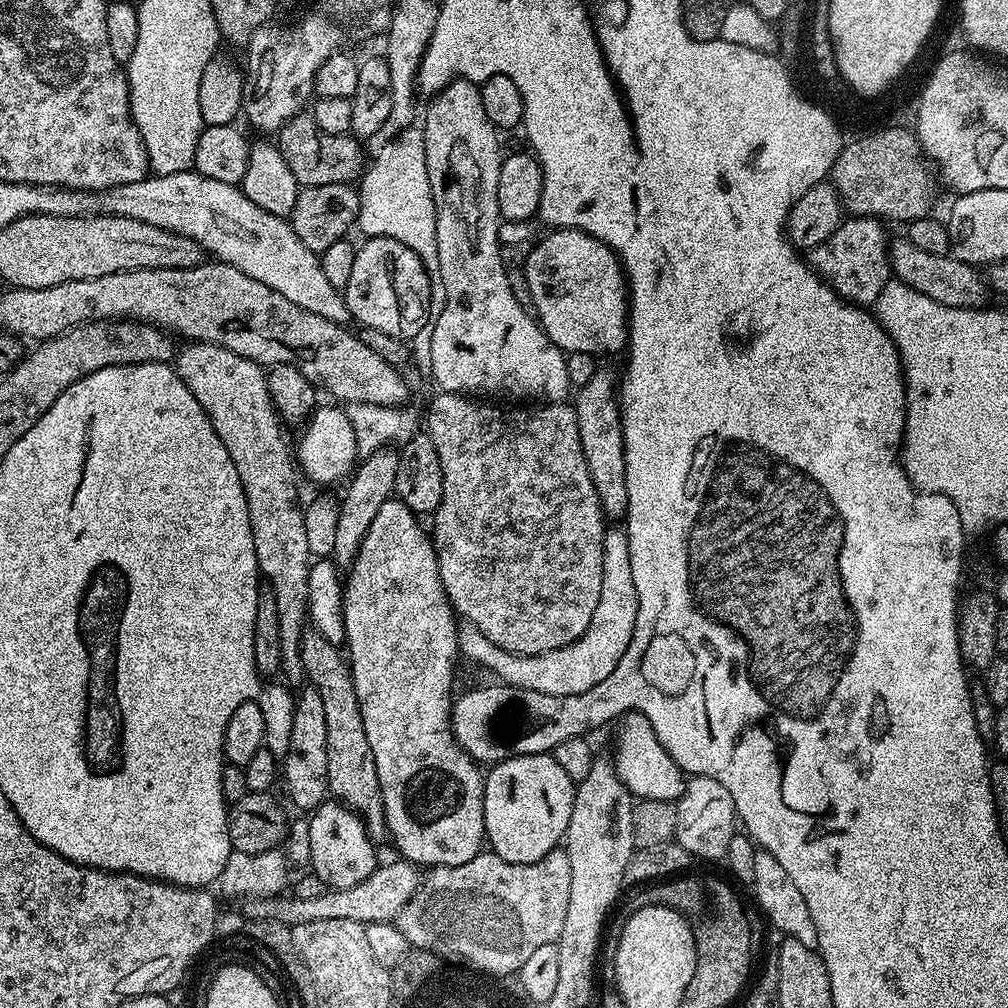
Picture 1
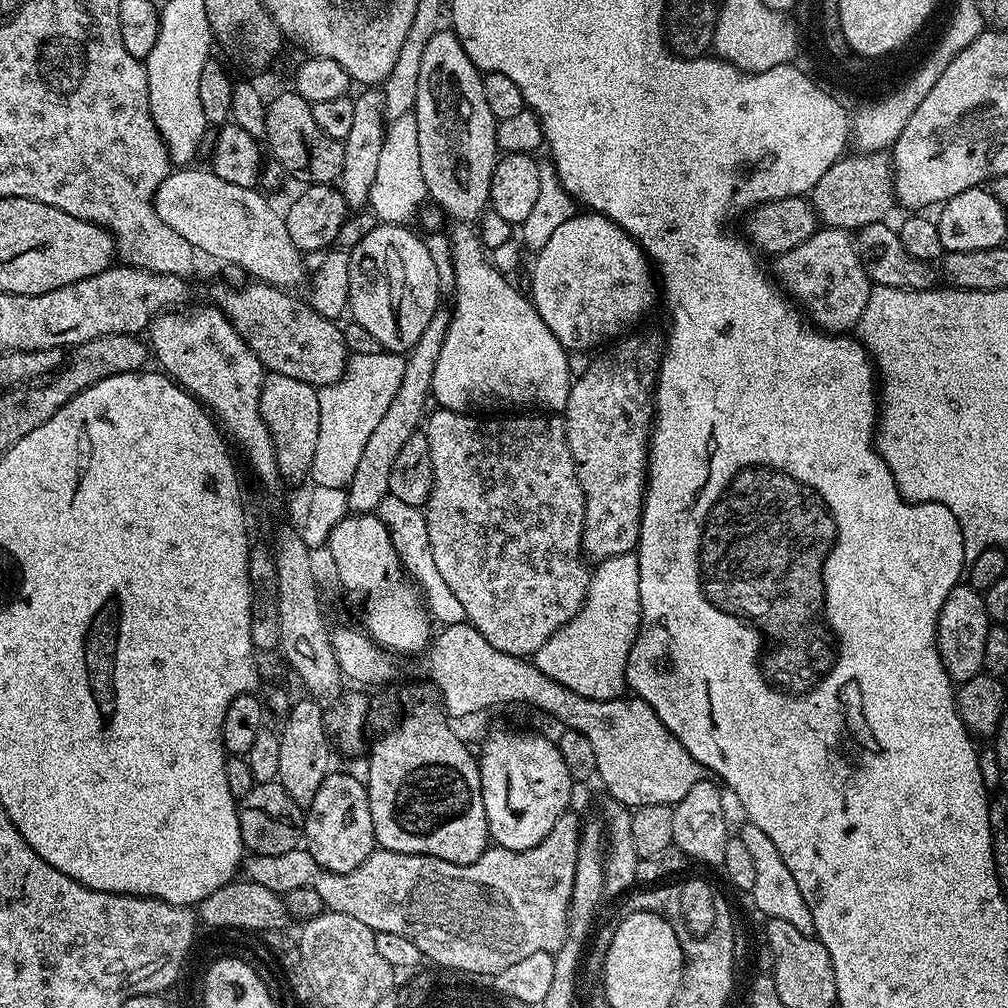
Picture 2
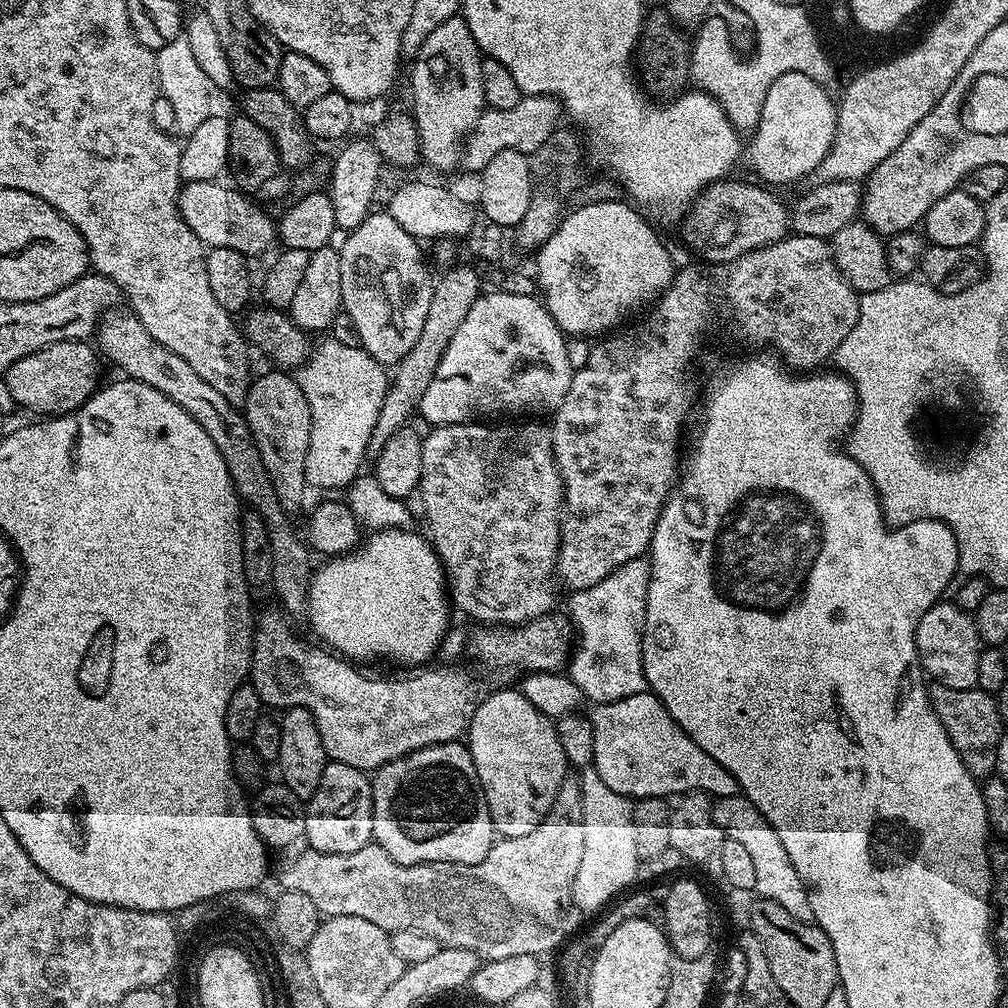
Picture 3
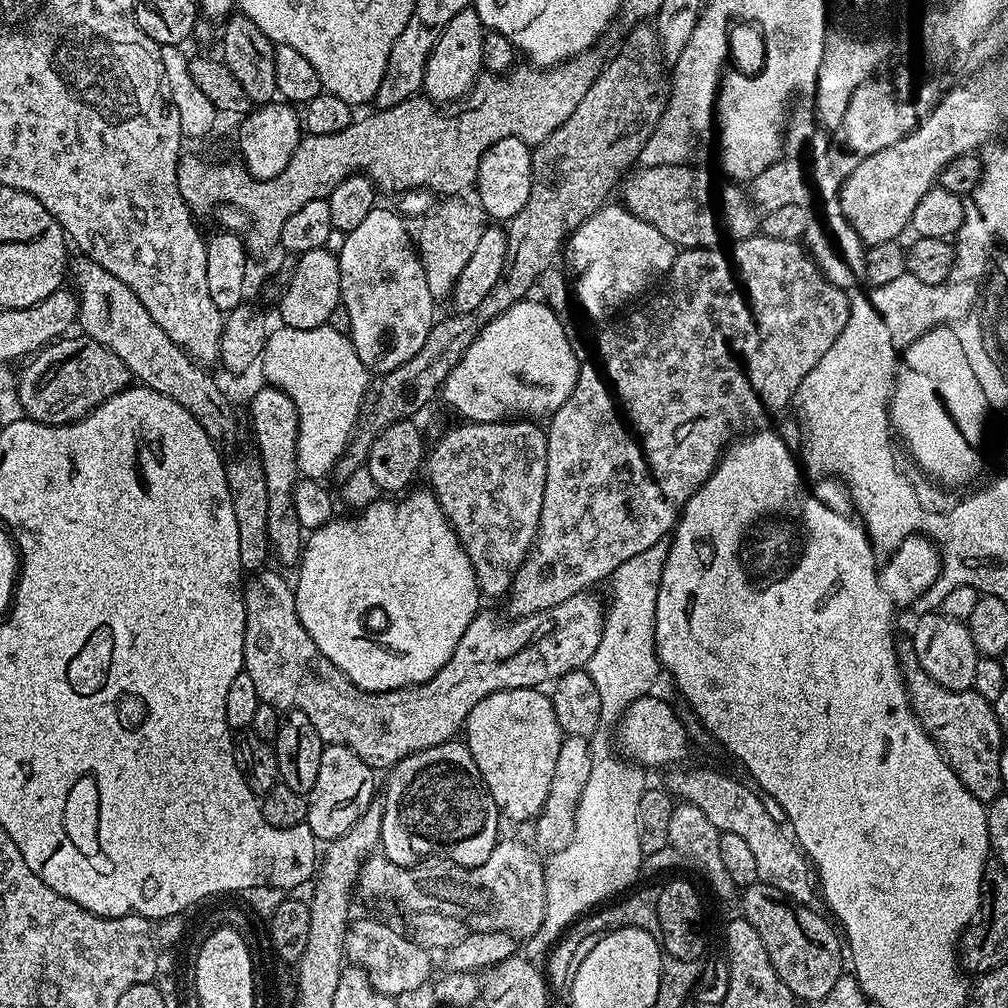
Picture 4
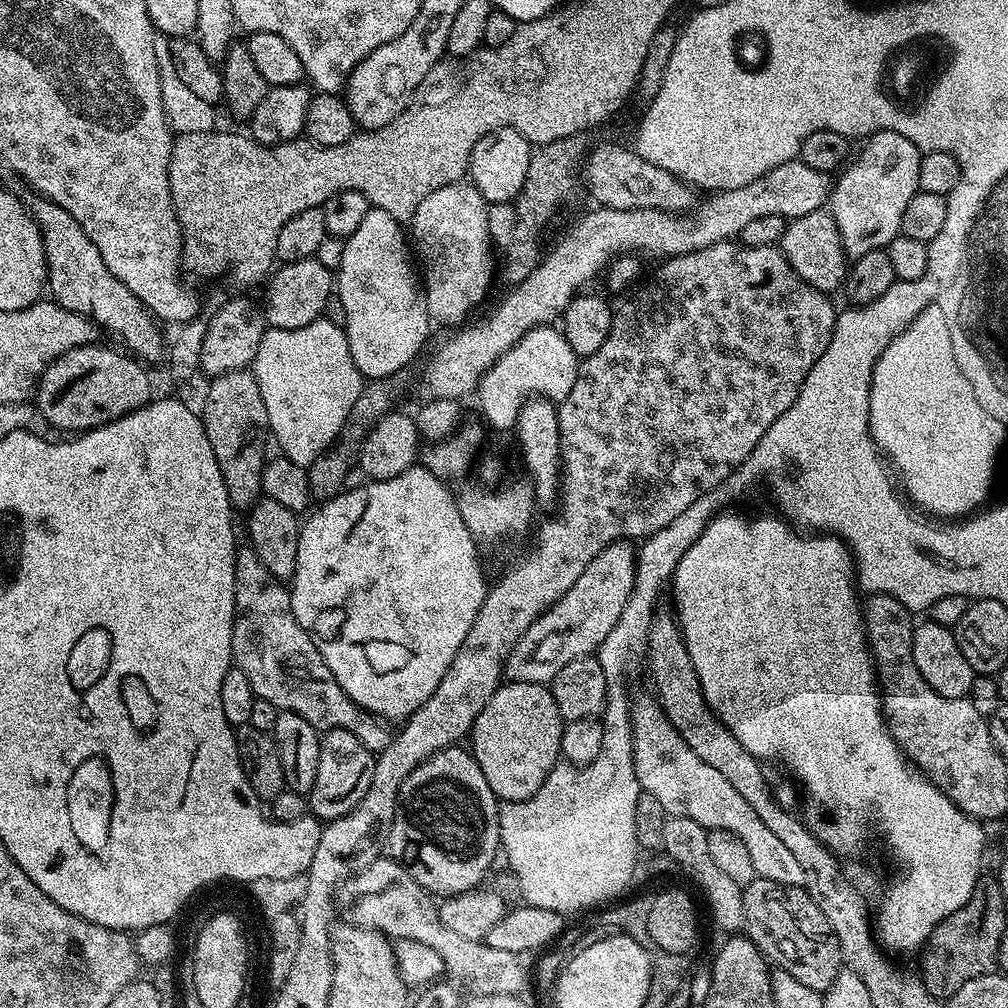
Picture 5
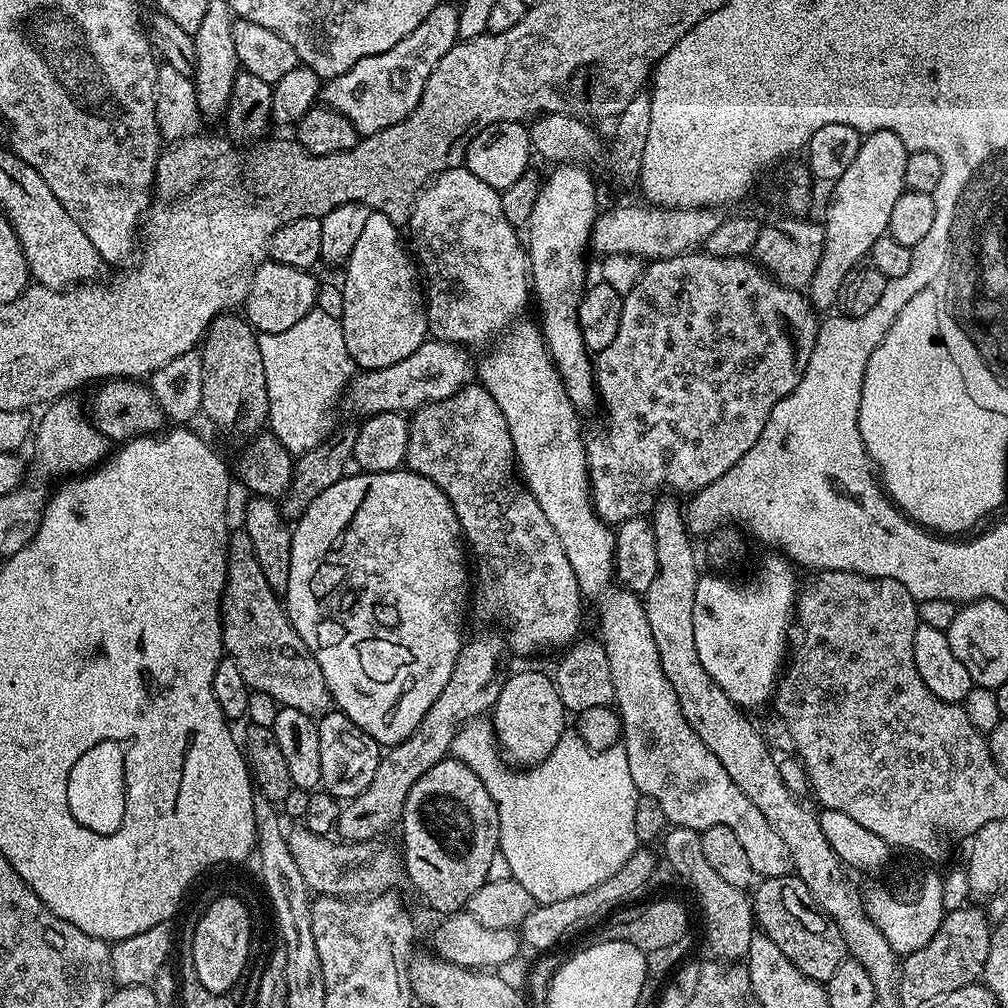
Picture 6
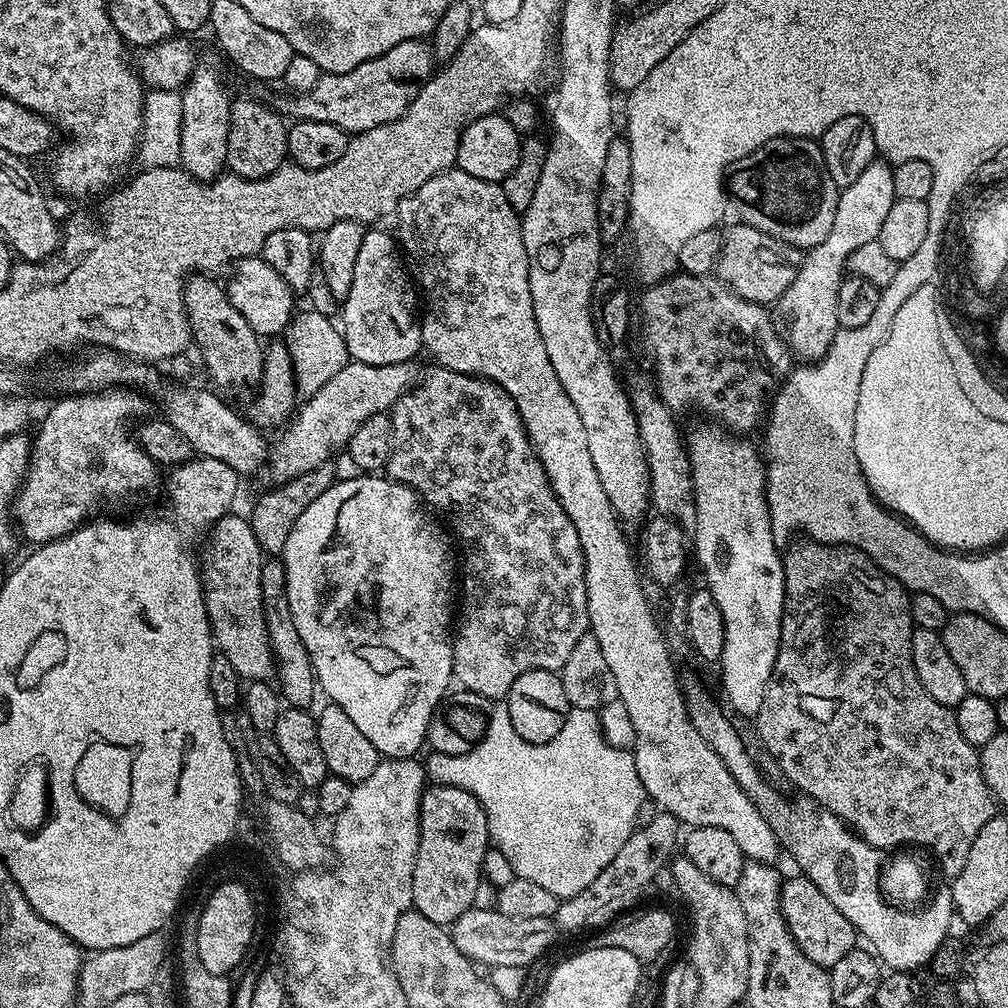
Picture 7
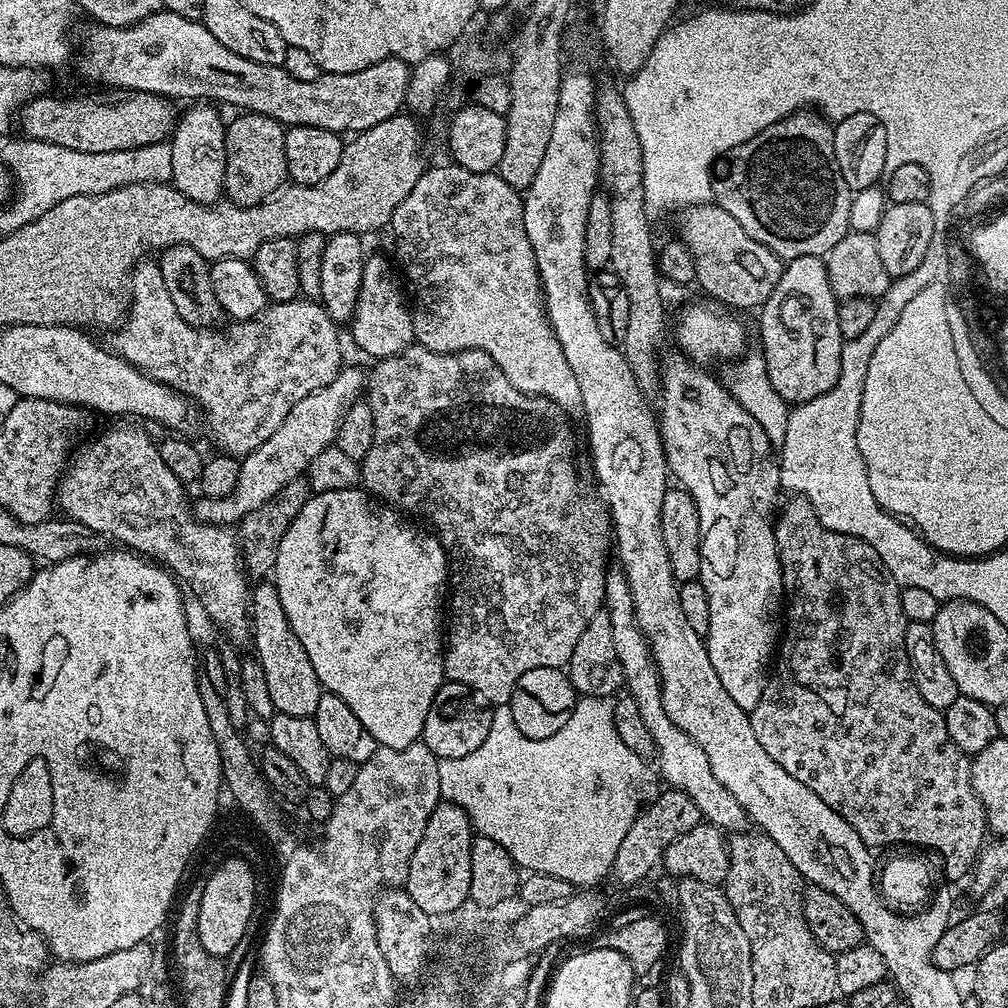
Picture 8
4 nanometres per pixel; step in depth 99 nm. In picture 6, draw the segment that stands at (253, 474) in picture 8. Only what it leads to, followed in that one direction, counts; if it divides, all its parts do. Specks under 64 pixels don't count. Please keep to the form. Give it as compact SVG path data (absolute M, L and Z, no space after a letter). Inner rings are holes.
M425 339L414 354L394 362L394 366L364 370L344 389L342 404L354 415L367 418L383 412L411 414L430 402L450 398L474 380L474 360L459 344L447 344L441 340Z

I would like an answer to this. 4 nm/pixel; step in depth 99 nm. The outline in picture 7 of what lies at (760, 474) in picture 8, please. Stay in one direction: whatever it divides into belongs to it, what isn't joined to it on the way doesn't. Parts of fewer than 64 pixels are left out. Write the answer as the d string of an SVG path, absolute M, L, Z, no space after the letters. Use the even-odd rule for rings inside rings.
M720 426L712 427L716 428L696 428L689 436L688 433L686 436L688 461L692 467L692 485L694 486L694 494L696 495L696 527L694 529L696 544L694 540L694 560L695 563L696 560L700 563L700 568L704 571L704 580L708 583L705 584L706 591L714 598L714 602L722 614L722 622L724 623L724 641L722 642L722 654L718 661L718 667L720 667L720 680L724 683L724 692L728 695L729 705L727 704L727 707L731 709L737 717L740 715L754 718L758 714L758 710L762 710L764 691L770 682L770 674L774 670L774 662L778 658L778 650L780 649L782 618L784 617L784 561L782 559L781 549L774 542L772 523L770 522L770 514L768 513L768 499L766 498L766 474L764 473L764 462L761 453L758 451L757 445L755 448L755 446L748 441L748 438L732 438L736 440L724 440L724 435L726 435L725 429Z

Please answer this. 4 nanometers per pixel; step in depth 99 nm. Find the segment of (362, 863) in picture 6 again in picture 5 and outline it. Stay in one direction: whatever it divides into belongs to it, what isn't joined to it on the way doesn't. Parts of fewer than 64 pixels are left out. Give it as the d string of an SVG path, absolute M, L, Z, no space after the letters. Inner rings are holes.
M377 858L368 865L366 875L368 888L362 881L353 879L352 892L344 890L339 893L338 908L347 923L373 928L393 941L410 939L422 942L442 958L445 973L457 985L468 987L476 996L501 996L524 988L526 979L524 968L520 965L521 957L510 950L494 950L494 946L487 942L467 940L454 934L454 930L446 930L437 901L400 861Z

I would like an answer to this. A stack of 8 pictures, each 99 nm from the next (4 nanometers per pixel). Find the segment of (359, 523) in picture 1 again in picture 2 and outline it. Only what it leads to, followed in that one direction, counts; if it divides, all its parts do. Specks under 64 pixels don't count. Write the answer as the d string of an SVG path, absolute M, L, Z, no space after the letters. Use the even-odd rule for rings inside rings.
M447 307L436 309L434 318L422 330L422 338L410 349L406 356L406 371L402 373L402 386L398 386L398 394L394 394L394 402L386 409L382 422L370 434L366 442L366 450L362 450L362 459L354 470L354 478L348 483L349 513L375 512L382 498L388 495L390 486L390 470L394 468L394 458L402 450L402 445L421 427L426 416L424 403L429 403L434 378L434 366L438 362L438 354L442 354L442 342L448 333L450 312Z

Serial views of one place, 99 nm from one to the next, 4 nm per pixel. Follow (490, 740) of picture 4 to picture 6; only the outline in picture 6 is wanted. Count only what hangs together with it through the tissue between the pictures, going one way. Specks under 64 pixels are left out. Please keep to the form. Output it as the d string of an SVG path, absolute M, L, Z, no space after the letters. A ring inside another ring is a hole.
M516 672L509 680L507 677L501 683L498 702L494 709L494 727L499 747L507 755L509 752L514 759L521 760L524 763L521 765L541 764L554 750L554 746L558 746L560 737L565 735L564 716L566 717L564 703L556 689L555 679L549 673L547 676L544 672Z

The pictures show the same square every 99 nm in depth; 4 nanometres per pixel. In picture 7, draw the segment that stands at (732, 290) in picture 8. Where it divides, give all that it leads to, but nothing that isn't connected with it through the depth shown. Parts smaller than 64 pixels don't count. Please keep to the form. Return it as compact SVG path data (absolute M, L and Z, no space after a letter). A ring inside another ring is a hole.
M737 223L737 228L725 231L722 236L722 255L715 266L719 279L742 298L755 304L775 305L777 300L786 294L786 288L800 269L801 249L783 244L770 234L762 234L762 230L752 228L749 224Z

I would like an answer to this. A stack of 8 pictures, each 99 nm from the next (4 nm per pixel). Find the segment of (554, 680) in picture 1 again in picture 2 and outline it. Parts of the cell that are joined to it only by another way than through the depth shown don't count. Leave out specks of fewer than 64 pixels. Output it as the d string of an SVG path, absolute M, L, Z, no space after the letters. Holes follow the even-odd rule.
M386 495L377 505L375 513L383 524L387 524L388 533L392 536L400 562L404 565L405 573L418 585L429 617L440 626L464 622L466 617L462 610L462 602L454 598L450 586L446 586L446 582L442 582L442 574L438 574L434 554L430 551L430 530L426 530L426 518L423 511L414 506L406 506L406 502L401 502L399 498ZM635 551L599 561L588 577L588 593L578 614L534 654L534 663L576 694L596 700L619 697L630 672L630 650L640 632L638 558Z

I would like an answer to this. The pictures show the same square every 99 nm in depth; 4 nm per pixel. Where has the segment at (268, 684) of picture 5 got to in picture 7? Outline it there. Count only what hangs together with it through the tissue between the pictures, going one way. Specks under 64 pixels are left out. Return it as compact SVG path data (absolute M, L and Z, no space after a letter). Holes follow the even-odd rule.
M235 514L223 516L216 521L210 529L212 541L208 544L208 553L202 556L200 581L204 587L204 601L206 602L206 614L212 627L212 639L215 647L226 658L234 670L238 670L241 681L254 680L271 681L277 671L276 658L272 654L272 647L268 641L266 630L266 618L262 614L262 566L266 559L265 553L260 551L258 538L254 538L254 530L247 519L244 520Z

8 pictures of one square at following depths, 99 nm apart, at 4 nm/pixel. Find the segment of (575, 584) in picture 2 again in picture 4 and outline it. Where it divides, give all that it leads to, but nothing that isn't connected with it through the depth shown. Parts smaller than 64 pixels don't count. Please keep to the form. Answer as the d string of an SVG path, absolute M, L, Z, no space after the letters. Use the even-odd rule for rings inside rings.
M528 418L506 421L499 420L493 424L460 422L457 423L457 428L452 428L449 432L442 433L440 441L433 448L431 445L430 451L426 456L426 472L428 468L427 487L436 496L436 500L442 506L442 510L446 514L450 526L458 534L458 538L462 542L462 546L466 550L466 554L474 568L474 574L476 575L480 591L485 597L507 597L512 587L514 574L522 566L524 559L527 558L528 552L532 549L532 544L535 542L536 535L538 534L538 522L542 518L542 494L546 494L546 442L548 441L548 433L541 425L539 428L536 424L539 423L533 422Z

